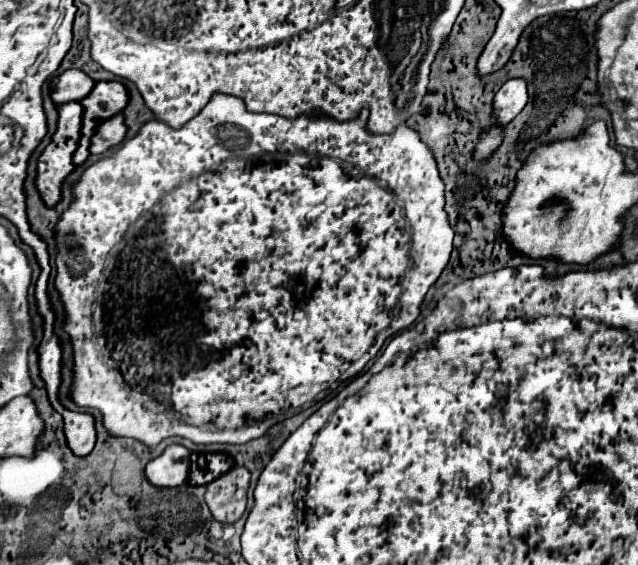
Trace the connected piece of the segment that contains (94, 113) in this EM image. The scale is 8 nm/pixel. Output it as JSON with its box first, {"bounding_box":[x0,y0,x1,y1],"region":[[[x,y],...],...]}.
{"bounding_box":[73,82,129,166],"region":[[[95,82],[89,96],[81,100],[83,106],[83,124],[81,124],[81,138],[77,150],[73,152],[73,164],[79,166],[89,156],[89,136],[93,136],[93,128],[97,124],[117,112],[123,112],[127,106],[129,96],[121,82]]]}

